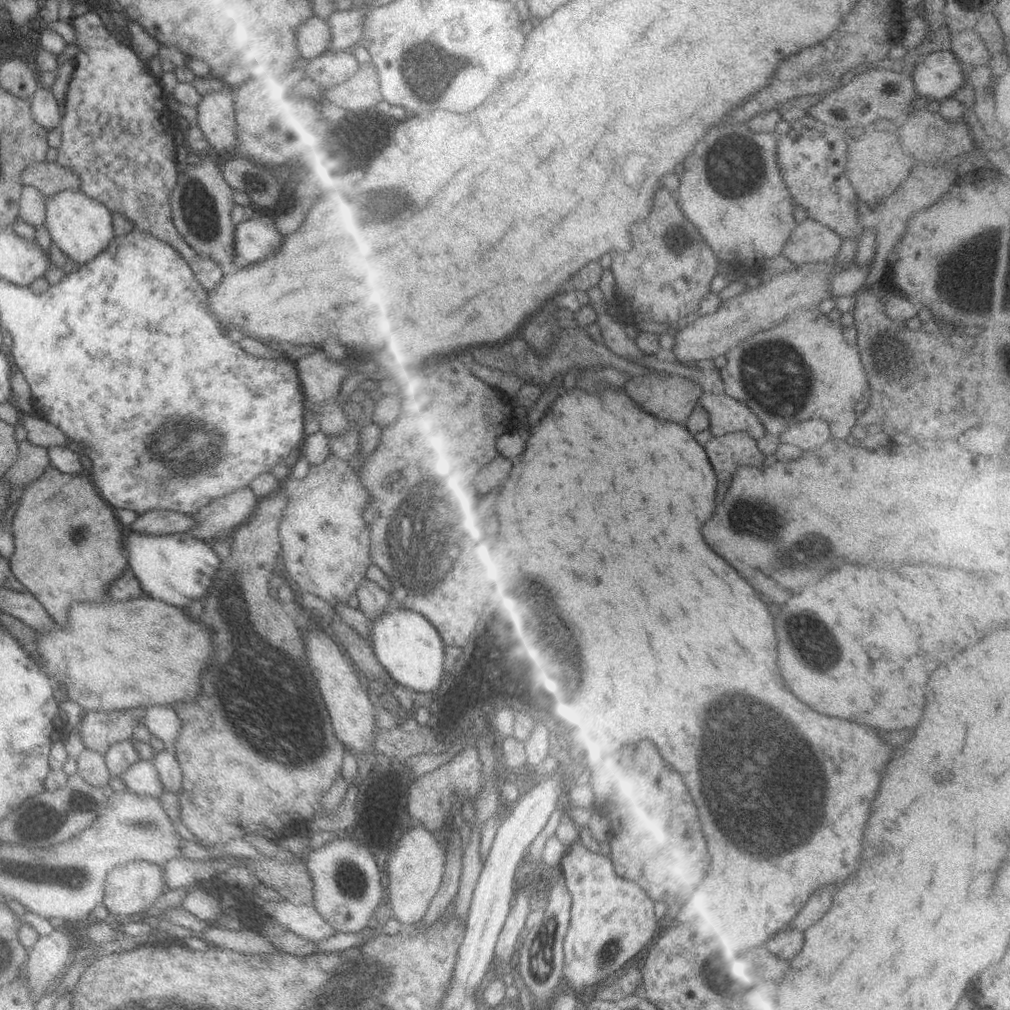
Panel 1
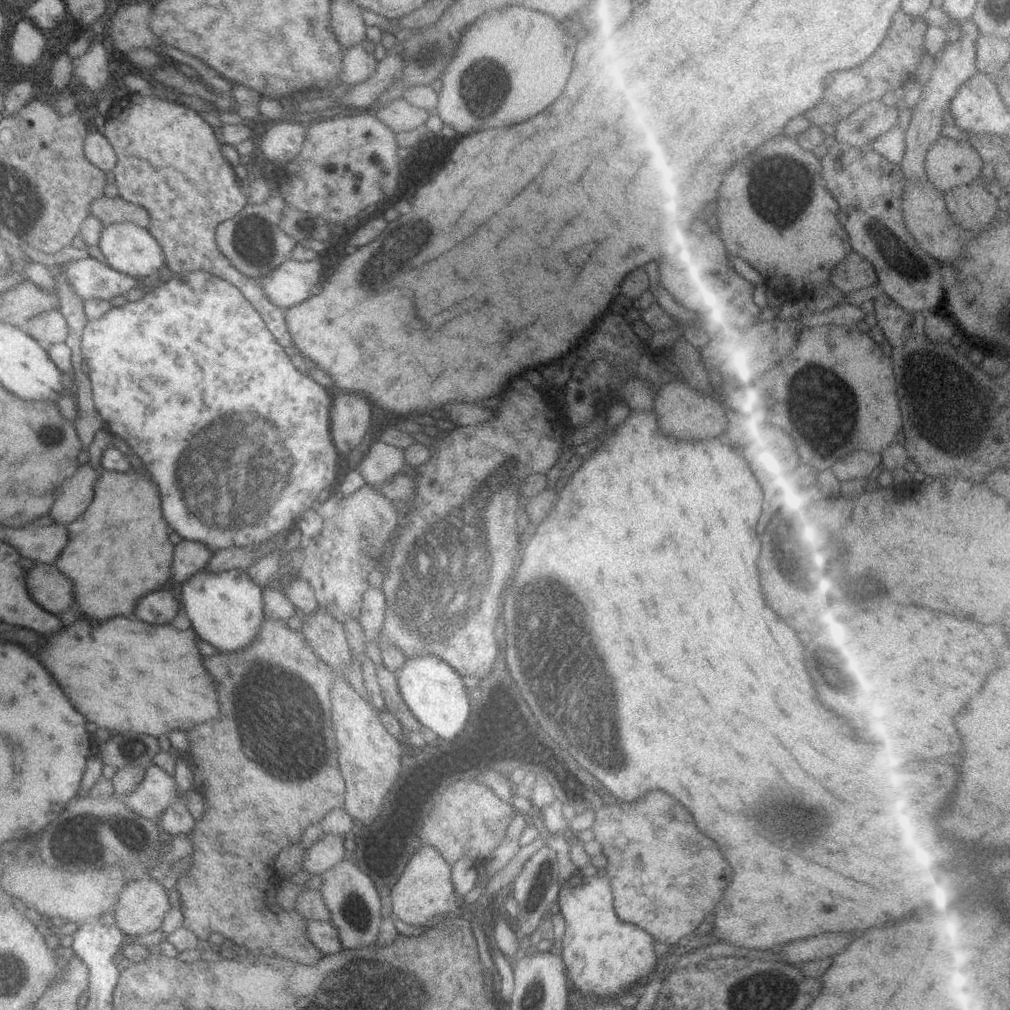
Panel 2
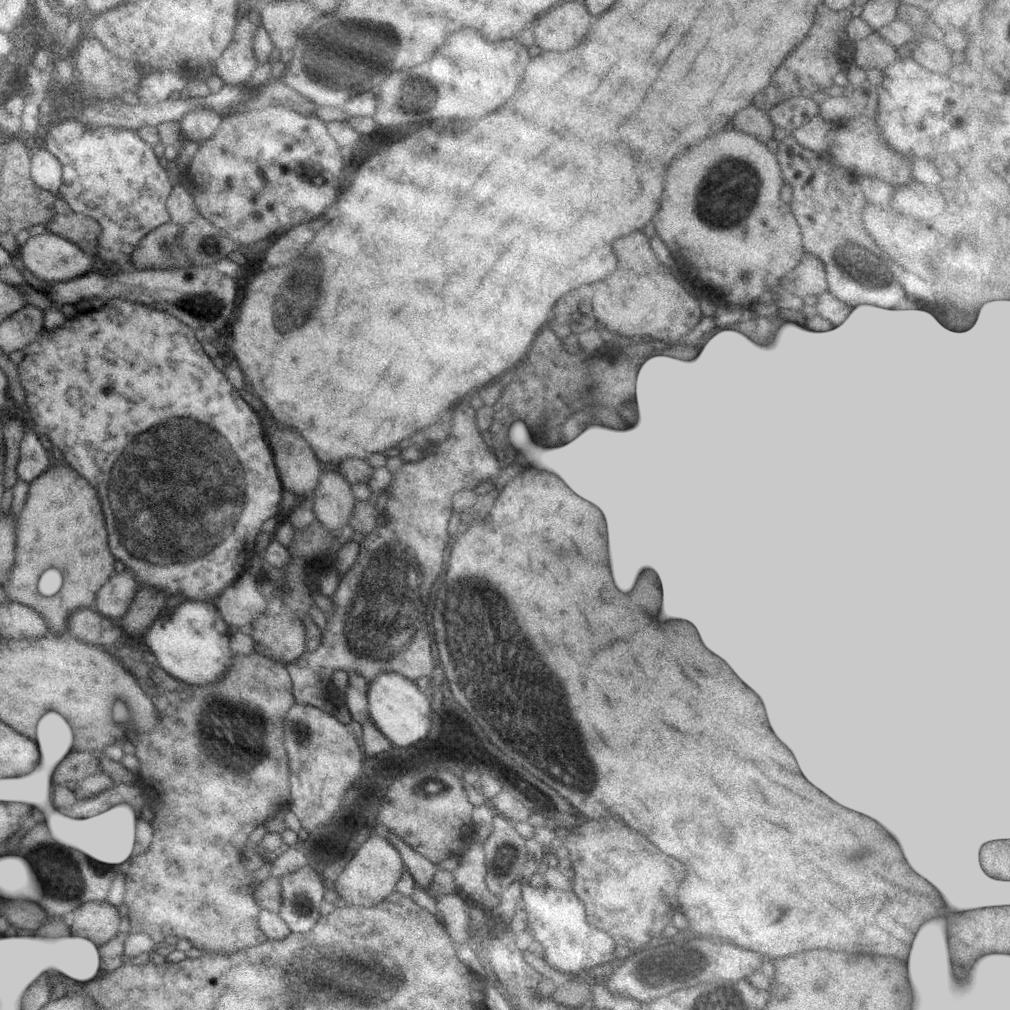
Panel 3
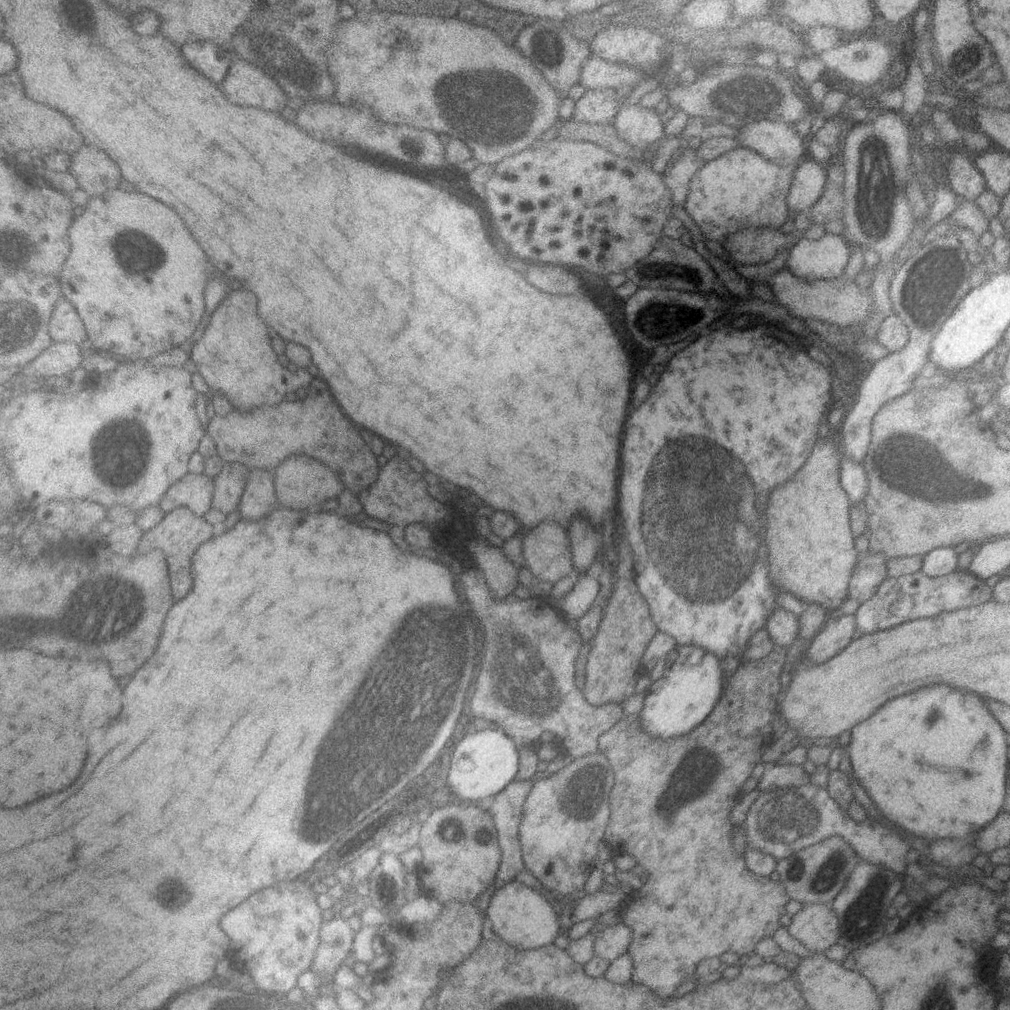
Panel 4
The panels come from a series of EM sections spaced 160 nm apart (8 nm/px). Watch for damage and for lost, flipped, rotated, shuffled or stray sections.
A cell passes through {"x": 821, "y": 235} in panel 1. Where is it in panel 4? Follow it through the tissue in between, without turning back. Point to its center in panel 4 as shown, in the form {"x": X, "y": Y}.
{"x": 68, "y": 326}

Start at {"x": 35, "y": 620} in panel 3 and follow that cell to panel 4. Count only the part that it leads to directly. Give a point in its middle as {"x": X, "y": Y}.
{"x": 836, "y": 636}

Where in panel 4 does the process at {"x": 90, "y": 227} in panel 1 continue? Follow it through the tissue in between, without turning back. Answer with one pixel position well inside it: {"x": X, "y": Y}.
{"x": 825, "y": 259}

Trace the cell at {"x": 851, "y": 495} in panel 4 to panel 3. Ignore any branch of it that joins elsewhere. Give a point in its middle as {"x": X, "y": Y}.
{"x": 33, "y": 460}

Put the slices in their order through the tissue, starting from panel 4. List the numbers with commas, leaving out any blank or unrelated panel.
4, 3, 2, 1

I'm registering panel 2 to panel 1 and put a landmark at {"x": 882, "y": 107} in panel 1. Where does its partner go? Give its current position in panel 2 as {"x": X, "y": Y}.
{"x": 910, "y": 129}

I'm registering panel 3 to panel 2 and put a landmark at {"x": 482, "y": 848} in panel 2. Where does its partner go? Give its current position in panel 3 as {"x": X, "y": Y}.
{"x": 434, "y": 839}

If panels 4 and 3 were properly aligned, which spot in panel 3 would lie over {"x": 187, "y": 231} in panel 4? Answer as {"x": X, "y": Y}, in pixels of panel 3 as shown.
{"x": 666, "y": 178}

